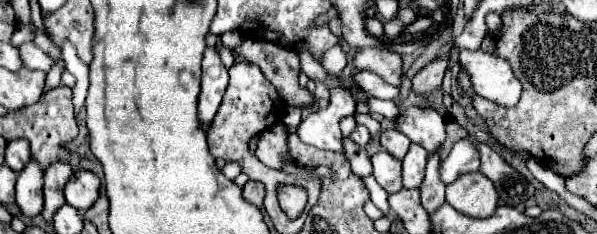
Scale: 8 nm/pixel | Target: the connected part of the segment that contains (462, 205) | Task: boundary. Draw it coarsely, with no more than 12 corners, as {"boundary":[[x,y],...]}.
{"boundary":[[482,173],[446,185],[446,201],[464,215],[490,217],[498,193]]}

